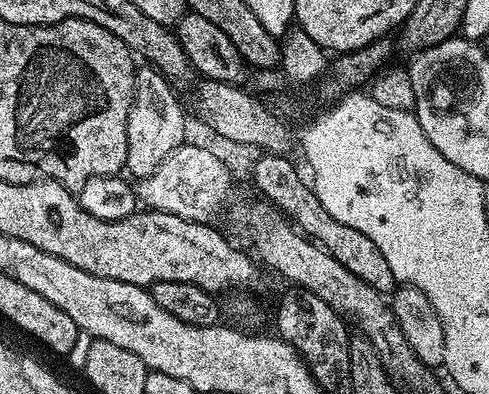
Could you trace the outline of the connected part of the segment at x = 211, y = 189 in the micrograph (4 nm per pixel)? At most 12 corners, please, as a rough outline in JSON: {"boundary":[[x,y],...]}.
{"boundary":[[175,148],[135,182],[144,209],[192,222],[220,208],[229,172],[204,148]]}

